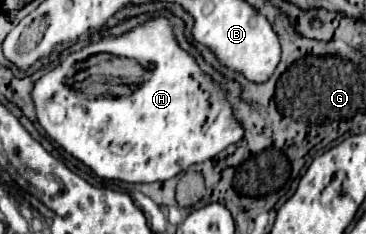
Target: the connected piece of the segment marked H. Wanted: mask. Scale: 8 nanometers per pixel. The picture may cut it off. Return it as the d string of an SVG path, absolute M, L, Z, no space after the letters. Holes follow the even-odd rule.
M150 17L144 23L138 23L134 29L116 35L116 37L102 37L96 43L88 43L84 49L70 53L64 57L50 73L42 75L32 87L32 101L36 107L38 123L44 131L70 155L80 159L88 165L98 177L104 179L118 179L126 183L154 183L166 181L186 171L194 163L202 163L206 159L216 157L228 145L238 143L244 137L242 123L234 117L234 109L226 99L222 87L206 75L196 57L182 49L176 41L174 27L166 17ZM96 53L112 53L116 57L132 57L140 63L156 63L148 81L140 84L131 96L118 99L82 99L76 97L70 89L66 89L66 81L74 75L74 63L88 59Z

